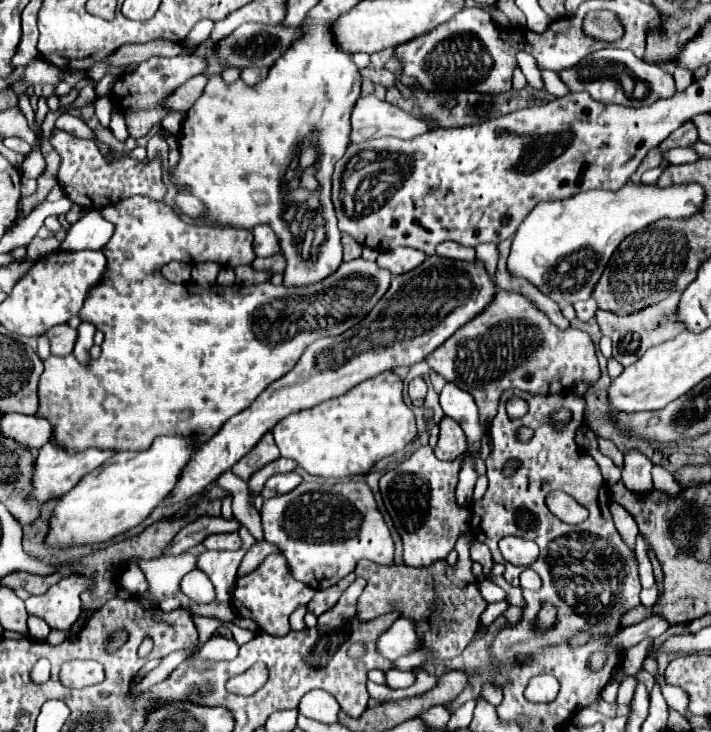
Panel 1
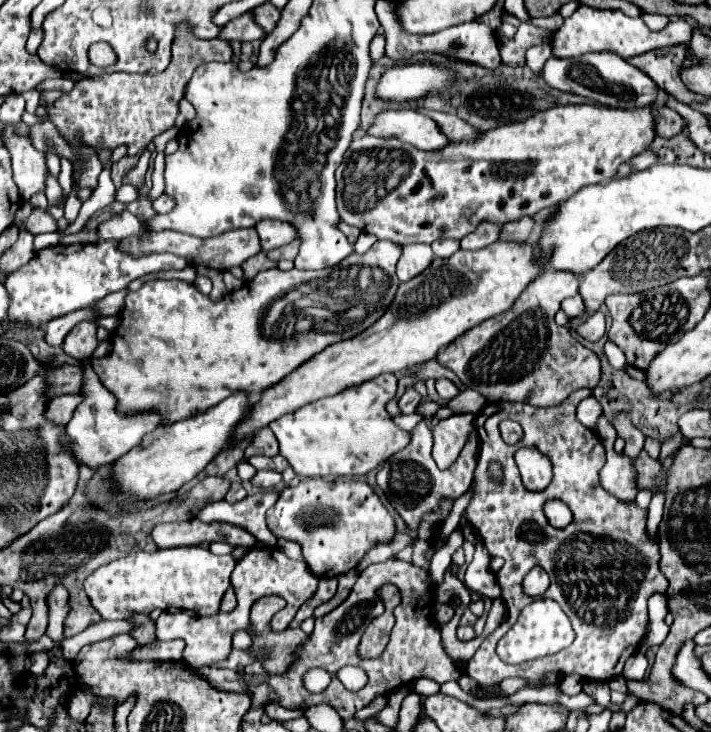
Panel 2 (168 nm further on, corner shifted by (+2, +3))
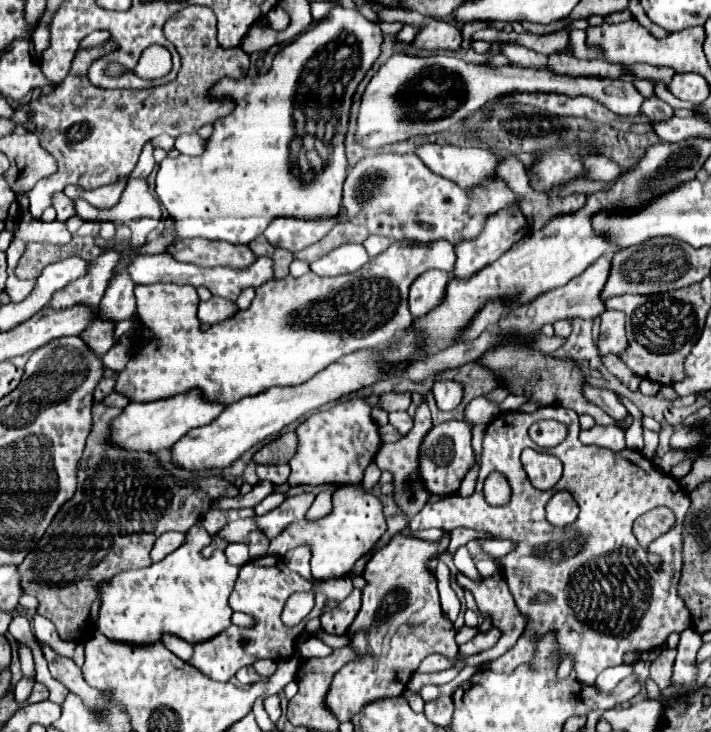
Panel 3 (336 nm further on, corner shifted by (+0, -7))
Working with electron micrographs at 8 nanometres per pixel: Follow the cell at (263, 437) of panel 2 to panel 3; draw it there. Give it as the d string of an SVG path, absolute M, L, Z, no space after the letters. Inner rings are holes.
M284 432L280 434L280 438L264 444L254 454L254 462L256 464L288 464L294 450L296 450L294 432Z

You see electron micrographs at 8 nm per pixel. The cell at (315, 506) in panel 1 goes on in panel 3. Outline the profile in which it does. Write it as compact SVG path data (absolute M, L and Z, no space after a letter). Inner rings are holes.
M374 462L364 472L362 486L342 486L332 494L332 512L326 514L320 520L298 520L290 526L286 526L274 540L270 540L268 555L284 556L290 549L296 546L308 546L312 552L312 576L316 580L328 580L328 578L342 578L348 576L354 568L354 564L372 550L372 546L380 540L380 536L386 532L386 518L382 502L368 492L368 488L378 482L380 470L374 466Z

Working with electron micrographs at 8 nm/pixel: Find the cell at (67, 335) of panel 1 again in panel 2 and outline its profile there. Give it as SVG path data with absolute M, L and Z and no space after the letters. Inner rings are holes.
M80 322L76 324L64 340L64 352L76 360L86 360L96 350L96 324L94 322Z

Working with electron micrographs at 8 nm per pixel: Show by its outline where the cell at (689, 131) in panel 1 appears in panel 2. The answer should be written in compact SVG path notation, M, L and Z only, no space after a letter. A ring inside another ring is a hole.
M652 102L650 108L652 108L652 114L656 116L656 130L660 132L660 136L668 138L682 132L684 120L682 116L678 116L676 110L670 110L666 104L656 104L656 102Z

